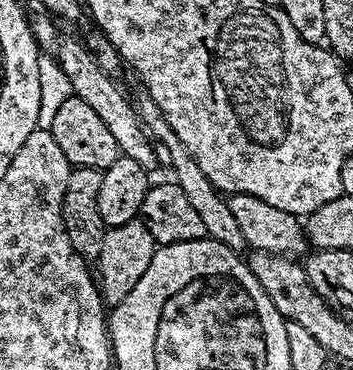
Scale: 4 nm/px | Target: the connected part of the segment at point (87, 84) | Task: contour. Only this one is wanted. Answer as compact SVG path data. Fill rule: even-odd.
M34 16L31 21L33 38L37 41L38 50L42 54L57 58L63 75L67 75L73 88L72 96L83 99L83 103L87 103L87 107L95 107L95 115L99 115L99 119L103 119L107 131L111 131L111 135L115 135L115 143L120 156L135 159L135 163L139 163L139 167L153 171L157 165L157 157L153 154L155 145L146 136L145 129L137 117L134 102L129 97L125 98L124 91L113 82L114 78L107 71L103 71L103 67L82 38L80 41L79 38L72 37L69 33L61 34L60 27L56 25L58 22L52 16L44 16L37 18Z

